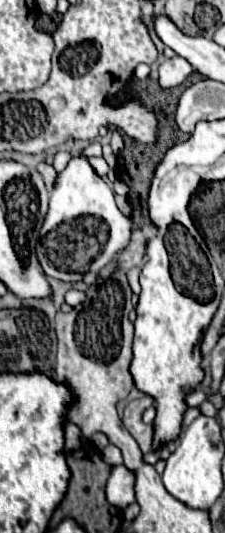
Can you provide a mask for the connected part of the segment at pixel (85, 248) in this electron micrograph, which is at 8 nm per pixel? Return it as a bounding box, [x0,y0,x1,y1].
[40,157,132,281]

